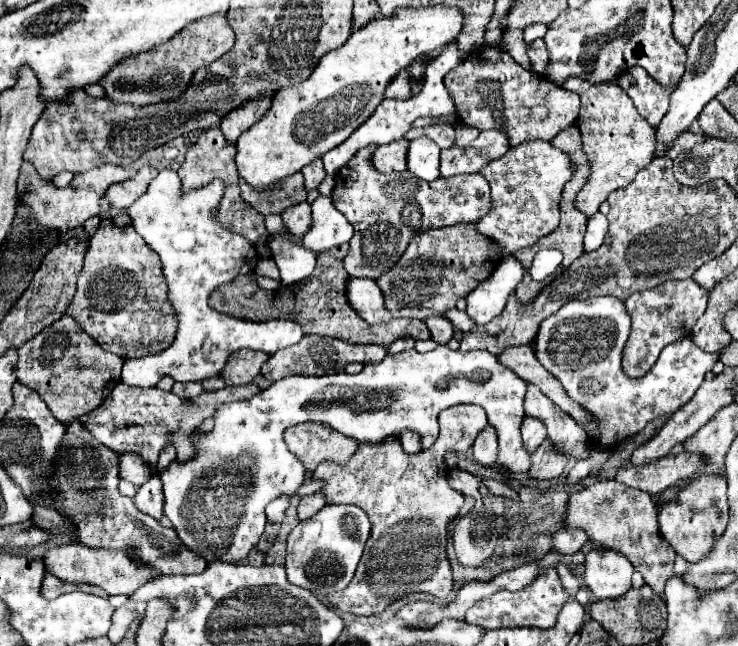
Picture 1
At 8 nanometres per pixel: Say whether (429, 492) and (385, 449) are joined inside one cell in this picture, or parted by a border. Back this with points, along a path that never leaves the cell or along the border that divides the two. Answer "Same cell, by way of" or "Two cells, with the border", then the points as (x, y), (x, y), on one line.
Same cell, by way of (397, 484), (390, 455)

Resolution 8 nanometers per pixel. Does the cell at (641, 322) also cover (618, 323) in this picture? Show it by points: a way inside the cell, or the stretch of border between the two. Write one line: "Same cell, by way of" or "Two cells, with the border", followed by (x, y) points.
Two cells, with the border (624, 301), (627, 313), (631, 318), (631, 329), (629, 329), (629, 338), (626, 342), (626, 345), (624, 346), (623, 355), (621, 355), (621, 363)

